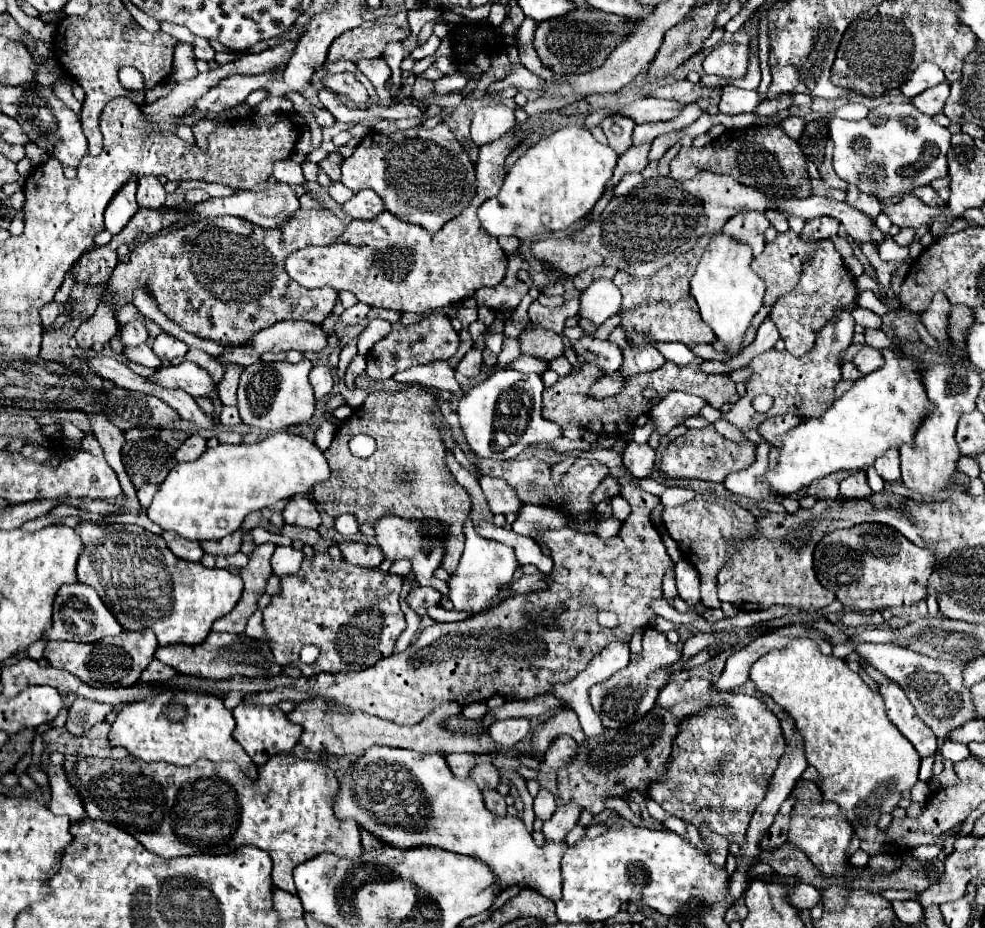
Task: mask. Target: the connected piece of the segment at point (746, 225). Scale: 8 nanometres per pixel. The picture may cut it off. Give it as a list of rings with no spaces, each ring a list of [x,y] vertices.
[[[745,211],[745,213],[739,213],[739,215],[731,217],[725,223],[723,233],[731,235],[735,239],[741,239],[745,243],[749,243],[751,249],[753,249],[753,255],[761,255],[763,245],[765,245],[763,233],[765,233],[767,227],[769,227],[769,221],[765,219],[763,213]]]

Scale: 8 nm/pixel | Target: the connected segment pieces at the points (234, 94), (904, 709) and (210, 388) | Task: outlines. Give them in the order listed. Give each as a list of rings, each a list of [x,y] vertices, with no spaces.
[[[279,69],[277,71],[269,71],[265,75],[233,75],[229,79],[223,79],[217,87],[213,87],[211,91],[207,91],[199,101],[197,101],[197,109],[193,113],[193,117],[201,119],[201,117],[209,117],[209,115],[217,115],[223,109],[231,109],[239,103],[243,103],[251,91],[267,87],[269,83],[275,81]]]
[[[893,681],[879,683],[877,687],[879,687],[879,695],[885,701],[887,715],[891,719],[891,723],[913,743],[913,747],[917,749],[917,753],[921,757],[935,755],[937,753],[937,739],[935,739],[933,731],[929,731],[929,727],[917,717],[905,691]]]
[[[181,361],[177,365],[161,367],[149,379],[159,383],[161,387],[169,387],[169,389],[181,387],[191,397],[211,397],[211,393],[217,389],[217,383],[213,383],[209,373],[203,367],[189,363],[189,361]]]

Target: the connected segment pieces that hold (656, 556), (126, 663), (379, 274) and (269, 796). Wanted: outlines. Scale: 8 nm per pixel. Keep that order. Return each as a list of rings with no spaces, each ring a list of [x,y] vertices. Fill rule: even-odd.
[[[625,469],[625,475],[623,475],[623,477],[617,477],[617,475],[613,475],[613,477],[615,477],[617,483],[621,485],[621,497],[625,497],[627,501],[631,501],[631,507],[633,507],[631,515],[627,517],[627,521],[623,521],[623,527],[621,527],[621,531],[619,531],[615,537],[611,537],[611,539],[601,539],[601,537],[595,535],[595,533],[589,533],[589,535],[587,535],[587,533],[579,533],[579,531],[571,529],[571,527],[567,527],[567,525],[563,525],[561,529],[547,529],[547,531],[539,533],[539,541],[549,547],[551,557],[553,557],[553,563],[555,563],[555,565],[553,565],[553,573],[551,573],[551,575],[553,575],[553,583],[549,585],[549,589],[537,591],[537,593],[529,593],[529,595],[511,595],[511,597],[507,597],[503,603],[499,603],[497,607],[491,607],[489,611],[485,611],[483,615],[467,617],[467,619],[457,621],[457,623],[433,623],[431,627],[423,629],[403,653],[395,653],[395,655],[391,655],[391,657],[387,657],[387,659],[381,659],[381,663],[377,663],[377,665],[373,665],[373,667],[369,667],[369,669],[357,671],[357,673],[339,673],[339,675],[319,673],[319,675],[315,675],[315,677],[299,677],[299,679],[287,677],[287,675],[279,675],[279,677],[257,677],[257,679],[233,677],[233,679],[215,681],[213,685],[203,685],[203,687],[205,687],[205,689],[217,687],[217,689],[221,689],[221,691],[269,691],[269,689],[275,689],[275,687],[295,687],[295,689],[311,691],[311,693],[315,693],[315,697],[323,697],[323,699],[327,699],[329,703],[333,703],[335,707],[343,707],[343,709],[349,709],[349,711],[365,711],[365,713],[369,713],[369,715],[377,715],[377,717],[389,719],[389,721],[393,721],[393,723],[397,723],[397,725],[415,725],[415,723],[421,723],[421,719],[425,719],[443,699],[447,699],[447,701],[457,701],[459,705],[469,705],[469,703],[475,703],[475,701],[487,701],[487,699],[493,697],[493,695],[503,695],[503,697],[505,697],[505,695],[517,695],[517,697],[523,697],[523,699],[531,699],[531,697],[537,697],[537,695],[541,695],[543,691],[551,689],[553,683],[571,681],[579,671],[583,671],[583,669],[587,667],[587,663],[589,663],[605,645],[613,643],[615,639],[621,639],[621,641],[627,641],[627,643],[629,643],[631,635],[633,635],[637,629],[643,629],[643,627],[647,629],[647,627],[651,627],[651,625],[655,623],[655,615],[653,615],[653,611],[649,609],[649,603],[651,603],[651,599],[655,599],[655,597],[663,597],[663,589],[661,589],[663,575],[665,575],[667,569],[673,569],[673,561],[671,561],[671,557],[667,555],[665,545],[663,545],[659,533],[655,531],[651,519],[649,519],[649,513],[653,511],[653,507],[659,505],[659,497],[655,497],[655,495],[651,495],[651,493],[639,489],[639,487],[633,483],[635,477],[629,475],[627,469]],[[603,609],[617,613],[617,617],[619,617],[619,627],[608,629],[599,625],[597,616],[599,611],[603,611]],[[525,627],[527,627],[527,629],[537,629],[537,627],[549,628],[539,628],[536,630],[537,636],[542,641],[535,641],[535,635],[529,635],[529,639],[527,639],[527,649],[525,649],[525,637],[513,637],[513,635],[525,633]]]
[[[123,631],[117,637],[109,637],[97,643],[75,641],[49,641],[45,647],[45,659],[51,667],[65,669],[89,683],[91,687],[131,687],[139,681],[141,671],[153,661],[157,651],[157,639],[153,631]]]
[[[509,131],[501,139],[495,139],[493,143],[487,143],[479,149],[479,161],[477,165],[477,197],[473,197],[469,211],[461,213],[459,217],[451,219],[439,233],[431,235],[425,229],[405,223],[391,213],[383,211],[371,221],[351,221],[341,239],[337,243],[325,245],[325,247],[305,247],[295,253],[291,253],[285,261],[285,271],[303,287],[315,289],[315,287],[333,287],[335,291],[351,291],[359,301],[371,305],[371,307],[383,307],[393,309],[399,313],[405,311],[431,311],[445,305],[453,305],[463,301],[465,297],[471,297],[479,287],[495,287],[503,281],[507,275],[507,255],[499,247],[495,237],[489,237],[481,231],[475,211],[479,205],[497,195],[501,189],[501,183],[505,179],[505,159],[511,155],[511,151],[519,145],[519,141],[525,137],[525,133]]]
[[[133,755],[125,757],[125,759],[99,759],[99,757],[85,757],[81,759],[75,769],[73,769],[75,777],[77,777],[77,789],[81,793],[81,799],[83,799],[83,805],[85,805],[85,811],[87,811],[87,817],[89,819],[101,819],[101,821],[107,821],[111,825],[117,825],[121,829],[125,829],[127,833],[131,833],[135,839],[139,839],[143,843],[145,849],[149,849],[151,853],[157,853],[161,857],[179,857],[179,855],[227,855],[243,845],[255,845],[263,851],[267,851],[273,859],[273,885],[277,889],[283,889],[291,895],[297,895],[295,893],[295,883],[293,883],[293,869],[309,859],[313,859],[315,855],[321,855],[325,851],[337,855],[337,857],[349,857],[349,859],[357,859],[361,853],[363,853],[363,847],[361,847],[361,835],[359,835],[359,827],[353,823],[353,821],[339,821],[335,815],[333,815],[333,797],[337,793],[337,777],[335,773],[327,767],[327,765],[321,765],[321,763],[313,763],[313,761],[305,761],[305,759],[297,759],[293,755],[273,755],[265,765],[259,767],[259,777],[255,781],[247,779],[247,775],[237,767],[237,763],[213,763],[213,761],[205,761],[205,759],[199,759],[197,763],[193,763],[191,767],[173,767],[169,763],[145,763]]]

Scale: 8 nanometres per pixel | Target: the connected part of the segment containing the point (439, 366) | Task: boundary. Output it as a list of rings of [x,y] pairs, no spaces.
[[[439,359],[433,363],[417,365],[407,371],[395,373],[392,377],[405,385],[421,385],[431,389],[445,389],[451,393],[459,393],[459,383],[455,381],[455,369],[449,367],[449,359]]]

